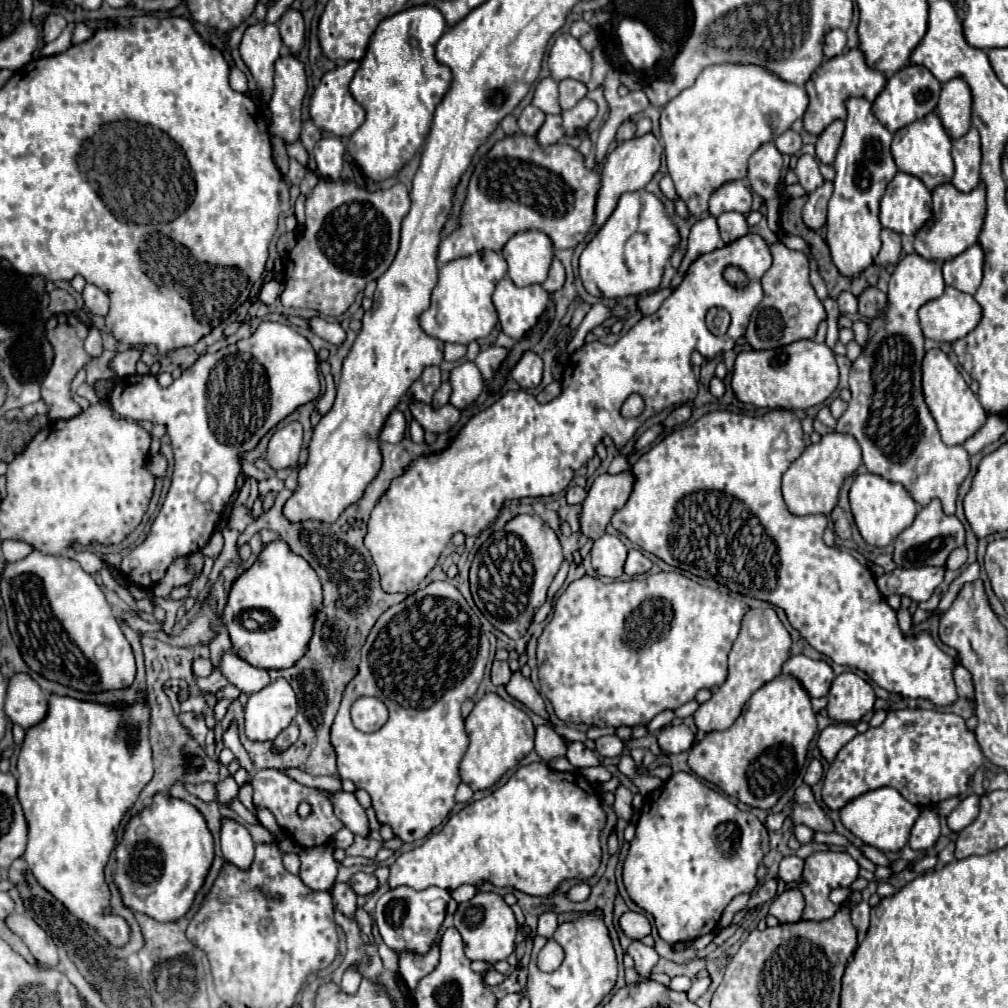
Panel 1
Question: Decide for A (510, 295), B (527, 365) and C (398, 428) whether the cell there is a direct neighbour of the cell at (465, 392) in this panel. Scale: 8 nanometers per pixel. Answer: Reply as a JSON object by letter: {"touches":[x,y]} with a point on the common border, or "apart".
{"A":"apart","B":"apart","C":"apart"}

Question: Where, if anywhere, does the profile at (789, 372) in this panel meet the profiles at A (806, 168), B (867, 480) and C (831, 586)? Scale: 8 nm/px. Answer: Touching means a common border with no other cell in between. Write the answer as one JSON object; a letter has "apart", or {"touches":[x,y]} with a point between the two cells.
{"A":"apart","B":"apart","C":{"touches":[781,408]}}

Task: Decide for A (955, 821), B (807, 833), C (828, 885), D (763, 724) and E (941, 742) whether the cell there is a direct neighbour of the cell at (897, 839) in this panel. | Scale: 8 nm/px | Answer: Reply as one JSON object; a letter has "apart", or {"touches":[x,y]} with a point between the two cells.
{"A":"apart","B":"apart","C":"apart","D":"apart","E":{"touches":[882,787]}}

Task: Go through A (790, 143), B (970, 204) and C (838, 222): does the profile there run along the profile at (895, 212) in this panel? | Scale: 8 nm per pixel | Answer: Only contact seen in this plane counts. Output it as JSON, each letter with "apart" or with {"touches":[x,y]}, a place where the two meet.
{"A":"apart","B":{"touches":[931,212]},"C":{"touches":[881,198]}}

